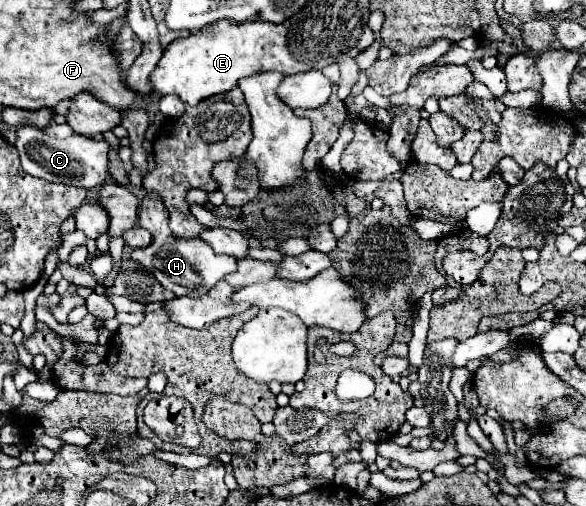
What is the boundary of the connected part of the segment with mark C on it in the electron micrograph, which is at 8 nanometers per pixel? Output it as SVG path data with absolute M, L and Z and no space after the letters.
M30 125L16 129L16 133L18 133L16 149L20 151L20 163L26 173L46 181L70 183L84 189L92 189L104 183L108 175L108 149L110 149L106 141L92 141L90 137L84 135L56 139L50 137L46 131Z

